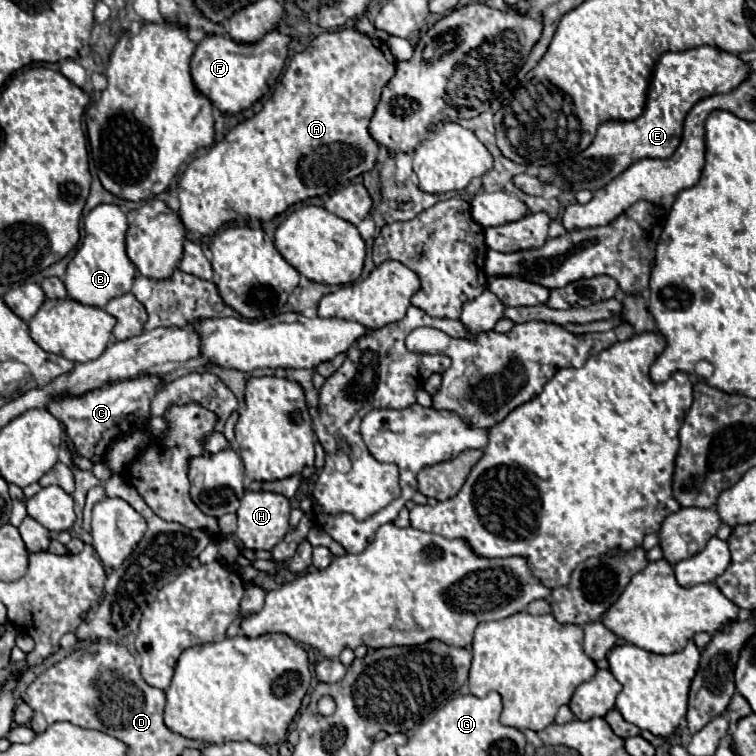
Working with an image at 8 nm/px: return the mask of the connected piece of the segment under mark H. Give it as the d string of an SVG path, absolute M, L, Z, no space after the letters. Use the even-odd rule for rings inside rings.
M246 492L242 496L242 500L240 500L240 508L238 508L236 514L238 514L236 538L250 550L270 550L290 530L290 526L288 526L290 502L282 494L274 494L274 492Z

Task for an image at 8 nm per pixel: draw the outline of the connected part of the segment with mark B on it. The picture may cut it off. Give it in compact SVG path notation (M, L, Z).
M98 204L84 218L84 242L64 274L64 284L70 298L82 304L104 308L114 296L130 292L130 286L136 278L136 266L126 254L126 230L128 218L116 204Z

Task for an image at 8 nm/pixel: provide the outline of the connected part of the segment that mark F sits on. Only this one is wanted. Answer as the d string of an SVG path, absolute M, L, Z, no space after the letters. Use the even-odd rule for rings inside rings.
M280 28L266 32L262 40L252 44L242 44L220 34L208 34L196 46L192 56L192 78L198 90L208 96L220 112L234 114L246 110L276 84L288 58L290 40L292 38Z

